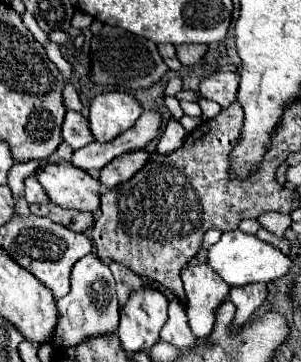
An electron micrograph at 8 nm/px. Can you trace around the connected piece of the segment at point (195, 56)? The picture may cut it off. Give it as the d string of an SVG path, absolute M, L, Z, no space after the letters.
M177 45L177 59L183 65L195 65L207 53L207 45Z

